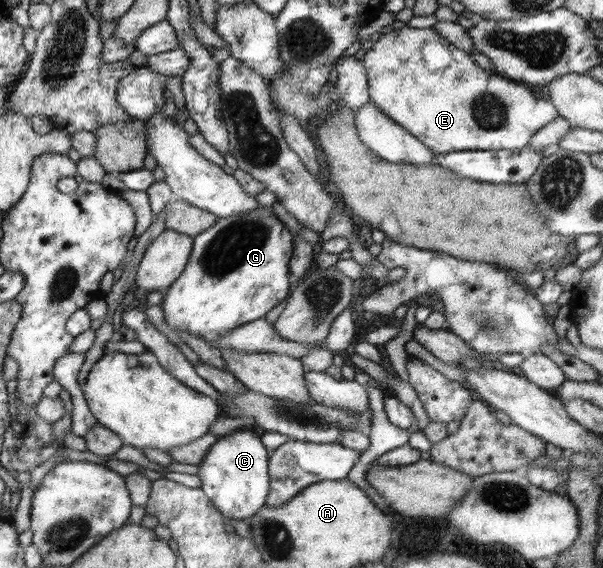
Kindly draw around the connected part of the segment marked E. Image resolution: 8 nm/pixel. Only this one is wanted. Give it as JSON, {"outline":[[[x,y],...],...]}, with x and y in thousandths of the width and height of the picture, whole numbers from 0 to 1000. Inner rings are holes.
{"outline":[[[677,46],[653,51],[620,74],[602,109],[612,136],[612,169],[637,202],[670,224],[720,271],[753,266],[864,266],[877,259],[882,238],[912,218],[925,202],[922,187],[891,174],[881,153],[804,125],[768,86],[753,83],[721,51]]]}

